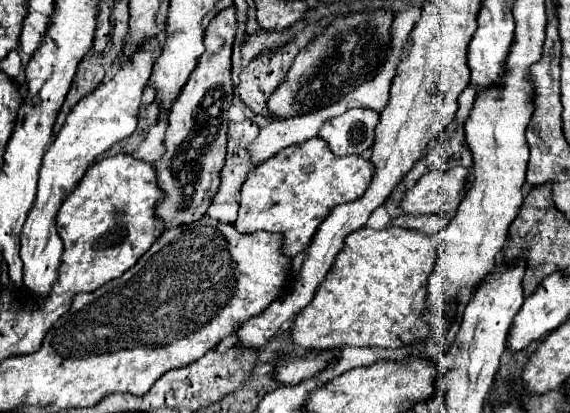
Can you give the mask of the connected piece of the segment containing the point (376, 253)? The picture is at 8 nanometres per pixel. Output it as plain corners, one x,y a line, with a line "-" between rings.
387,227
381,231
357,229
345,237
343,249
337,253
327,279
315,291
315,299
299,311
293,319
289,333
291,341
303,349
327,349
327,347
393,347
399,349
417,339
429,335
429,327
421,321
427,307
427,277
431,275
437,259
437,243
433,237
421,231
409,231
401,227

